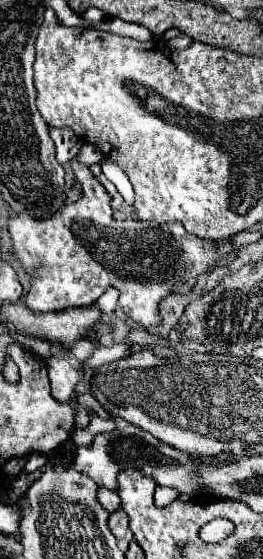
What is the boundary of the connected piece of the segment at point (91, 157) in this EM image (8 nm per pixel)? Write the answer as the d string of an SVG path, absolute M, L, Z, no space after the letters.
M84 142L82 148L80 148L80 152L78 152L78 160L80 160L82 164L86 164L86 166L98 164L102 158L104 158L104 154L98 152L96 146L92 146L92 144L88 144L88 142Z

